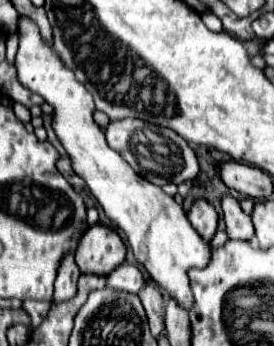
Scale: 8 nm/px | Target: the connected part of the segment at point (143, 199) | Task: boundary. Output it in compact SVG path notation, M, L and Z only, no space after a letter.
M18 16L18 54L16 54L16 72L18 72L18 80L22 86L26 86L28 90L40 94L44 98L44 102L48 102L54 112L52 112L52 128L60 140L60 144L64 146L74 172L84 178L88 190L92 192L92 196L100 202L102 210L106 212L106 216L126 234L132 252L136 256L136 260L146 268L146 272L150 274L152 280L156 280L160 284L162 290L166 290L172 298L178 300L180 306L184 306L186 310L192 304L192 292L188 286L188 270L190 268L204 268L210 260L210 246L198 236L198 232L192 228L192 224L186 218L186 212L182 210L180 204L176 204L176 200L168 194L164 194L158 186L154 186L152 182L148 182L146 178L142 178L140 174L136 174L134 170L130 170L130 164L108 146L102 128L96 124L94 120L94 100L92 94L86 90L86 86L82 86L82 82L78 82L74 78L74 72L62 62L60 54L54 50L52 44L46 44L40 28L34 20L26 18L26 16Z

